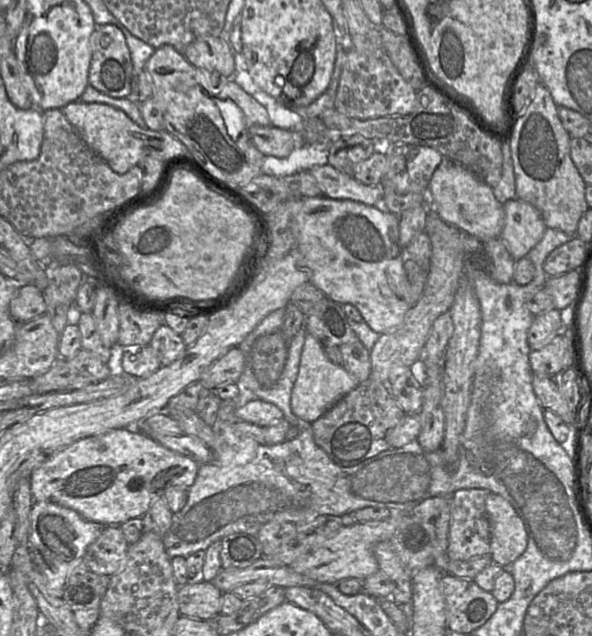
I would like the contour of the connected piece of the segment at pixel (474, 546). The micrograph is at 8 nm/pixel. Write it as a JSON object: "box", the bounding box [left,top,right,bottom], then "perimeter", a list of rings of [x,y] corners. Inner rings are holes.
{"box":[446,489,491,560],"perimeter":[[[462,489],[449,497],[450,520],[446,555],[450,560],[468,560],[475,556],[489,554],[491,526],[485,502],[490,493],[484,489]]]}

